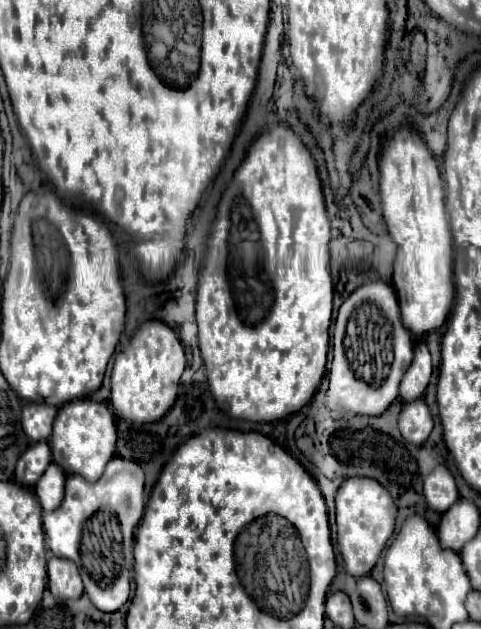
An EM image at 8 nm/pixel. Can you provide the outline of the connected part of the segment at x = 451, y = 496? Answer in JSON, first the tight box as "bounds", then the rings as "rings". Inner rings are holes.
{"bounds":[423,464,459,514],"rings":[[[441,464],[425,478],[423,494],[425,494],[425,500],[427,500],[429,508],[435,510],[435,512],[441,512],[441,514],[447,508],[451,508],[451,504],[455,504],[459,500],[459,492],[457,492],[457,486],[455,486],[455,478]]]}

